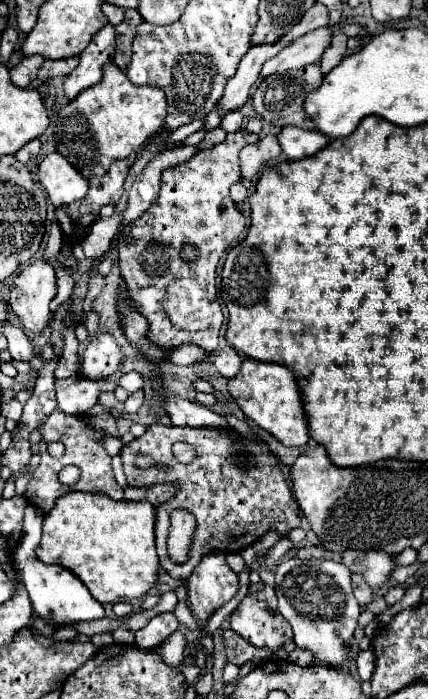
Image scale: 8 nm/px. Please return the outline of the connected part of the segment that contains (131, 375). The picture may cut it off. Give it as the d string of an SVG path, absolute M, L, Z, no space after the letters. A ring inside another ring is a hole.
M129 371L129 373L121 375L121 379L119 379L119 385L125 389L145 389L145 383L147 383L147 377L137 371Z

